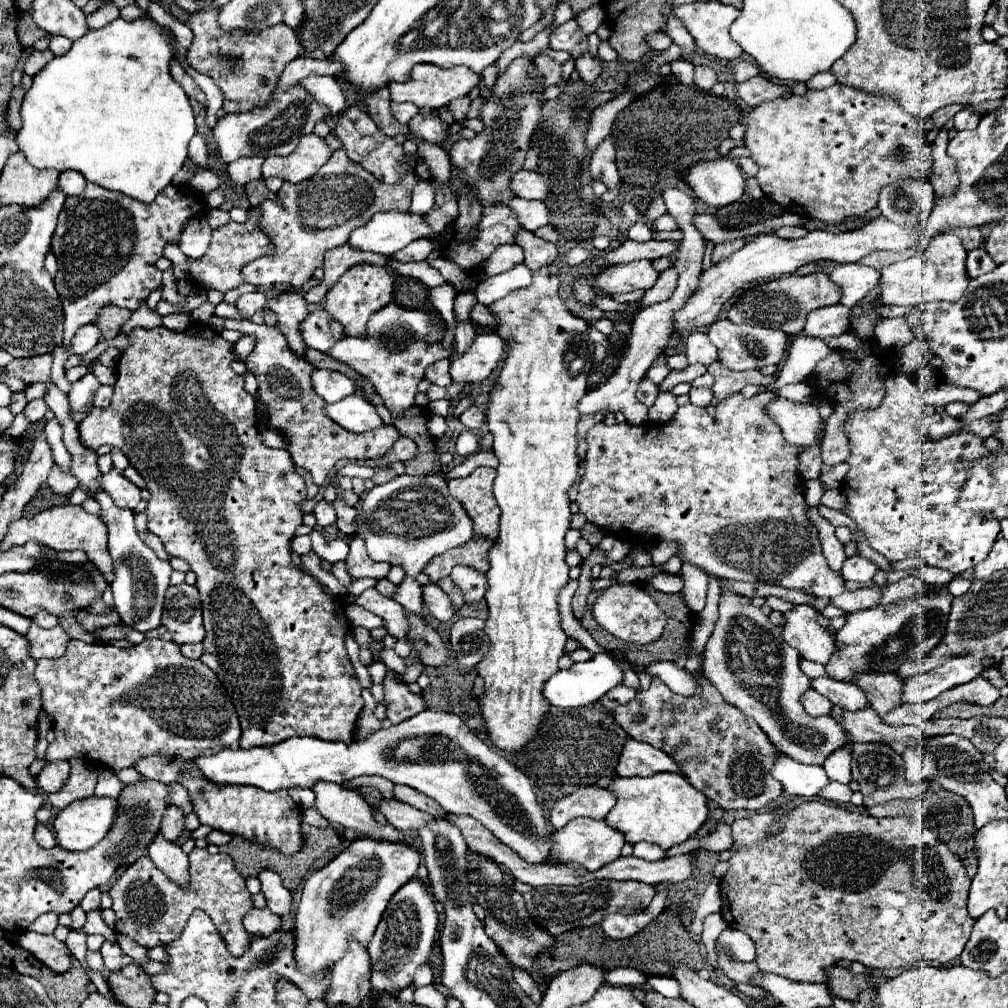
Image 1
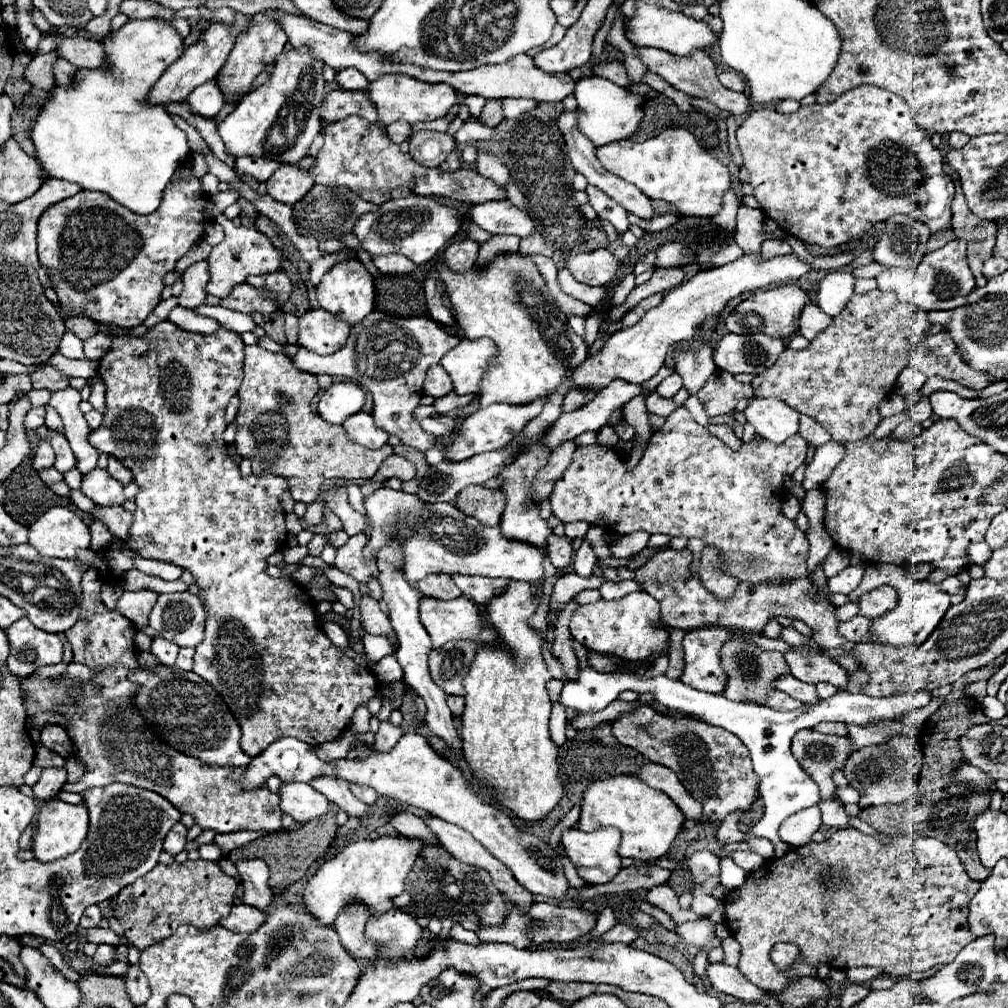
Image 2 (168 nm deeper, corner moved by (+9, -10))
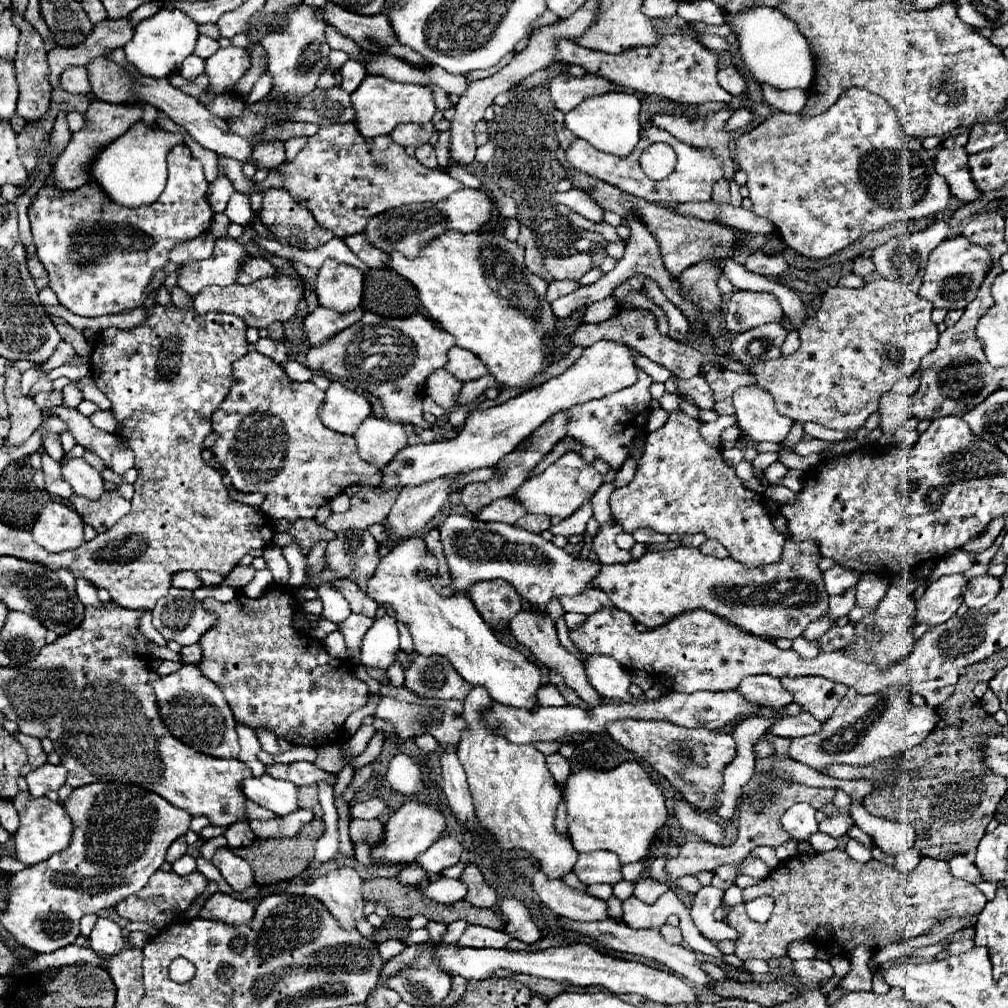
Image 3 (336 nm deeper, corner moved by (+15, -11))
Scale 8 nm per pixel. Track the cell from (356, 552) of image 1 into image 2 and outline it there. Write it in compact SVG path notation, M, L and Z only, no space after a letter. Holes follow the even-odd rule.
M359 533L351 537L339 551L335 559L335 567L343 573L355 577L359 583L367 583L369 577L377 577L377 565L373 561L363 559L363 547L367 545L367 535Z

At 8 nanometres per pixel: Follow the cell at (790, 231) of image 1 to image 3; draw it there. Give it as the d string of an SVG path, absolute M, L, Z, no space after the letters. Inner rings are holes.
M757 250L757 252L753 252L753 254L747 258L745 268L753 270L755 274L761 274L761 276L765 276L765 274L779 276L779 274L783 274L783 272L787 270L787 262L785 262L785 258L783 258L781 252L767 254L767 252Z

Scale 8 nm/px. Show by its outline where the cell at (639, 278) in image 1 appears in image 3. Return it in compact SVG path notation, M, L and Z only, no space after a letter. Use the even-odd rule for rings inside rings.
M553 280L549 282L549 290L547 290L547 300L553 302L565 294L571 294L579 288L579 282L569 282L569 280Z

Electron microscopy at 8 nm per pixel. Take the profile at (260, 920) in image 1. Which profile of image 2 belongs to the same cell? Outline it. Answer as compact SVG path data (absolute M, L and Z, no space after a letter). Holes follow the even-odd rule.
M241 903L241 905L235 905L231 913L221 919L219 925L223 925L229 931L237 931L237 933L253 933L263 925L263 921L265 921L263 911Z

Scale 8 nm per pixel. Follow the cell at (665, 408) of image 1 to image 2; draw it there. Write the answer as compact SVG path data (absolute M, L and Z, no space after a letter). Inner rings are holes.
M673 373L671 377L667 377L667 379L663 379L661 383L659 383L659 387L657 387L657 393L661 395L661 397L673 397L679 389L683 387L683 383L681 383L681 377L677 375L677 373Z

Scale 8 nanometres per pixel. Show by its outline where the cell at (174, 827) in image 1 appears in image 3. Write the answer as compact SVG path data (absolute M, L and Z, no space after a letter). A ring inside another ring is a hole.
M181 836L181 838L177 838L177 840L169 846L169 850L167 850L167 862L175 862L175 860L181 858L185 852L187 852L187 842L185 842L185 836Z

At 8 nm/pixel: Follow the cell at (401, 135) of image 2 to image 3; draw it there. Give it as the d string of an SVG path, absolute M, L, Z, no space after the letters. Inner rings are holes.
M427 122L427 124L399 124L389 136L399 146L415 146L417 148L417 146L429 142L433 132L435 132L433 122Z

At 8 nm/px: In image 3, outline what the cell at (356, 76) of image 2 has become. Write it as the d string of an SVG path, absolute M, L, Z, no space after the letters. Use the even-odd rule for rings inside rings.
M347 60L347 62L341 66L339 74L341 74L341 88L343 88L345 92L349 92L349 94L351 94L351 92L363 82L363 78L367 76L365 66L357 64L355 60Z

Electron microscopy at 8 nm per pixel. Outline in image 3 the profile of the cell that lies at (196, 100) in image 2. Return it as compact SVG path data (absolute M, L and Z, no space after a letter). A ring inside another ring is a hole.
M235 46L219 48L211 58L207 58L209 86L199 96L199 102L207 106L219 94L229 92L249 66L251 66L251 62L249 62L245 48L235 48Z

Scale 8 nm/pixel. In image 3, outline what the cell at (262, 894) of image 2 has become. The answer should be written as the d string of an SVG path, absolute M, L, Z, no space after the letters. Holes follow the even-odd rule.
M219 848L215 852L215 856L211 858L211 862L219 868L221 876L225 878L225 882L235 892L243 892L243 890L247 890L255 882L253 868L243 858L235 856L229 848Z

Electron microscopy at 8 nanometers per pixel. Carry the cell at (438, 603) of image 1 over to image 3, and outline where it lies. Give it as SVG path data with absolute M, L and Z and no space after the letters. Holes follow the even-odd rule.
M413 536L413 540L401 540L381 558L377 570L367 582L367 596L377 604L389 604L395 608L397 620L405 622L409 628L419 654L441 654L453 662L455 670L471 686L483 684L495 702L531 710L535 704L535 692L543 684L539 668L519 650L503 644L465 594L439 596L429 582L417 578L419 572L437 572L435 558L427 554L421 538Z

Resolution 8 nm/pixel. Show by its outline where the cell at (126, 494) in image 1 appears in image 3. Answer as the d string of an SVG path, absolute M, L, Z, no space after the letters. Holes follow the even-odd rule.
M83 458L61 460L61 472L63 478L75 490L75 494L79 496L85 496L89 500L99 500L107 492L101 474L93 466L89 466Z

